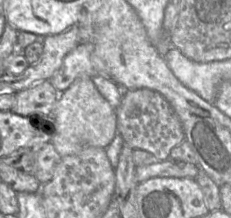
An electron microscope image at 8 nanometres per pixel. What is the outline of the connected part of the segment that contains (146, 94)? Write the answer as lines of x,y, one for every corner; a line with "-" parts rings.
148,89
124,90
119,106
116,108
118,134
133,150
145,150
159,161
167,160
170,151
185,141
180,119
170,103
158,92

